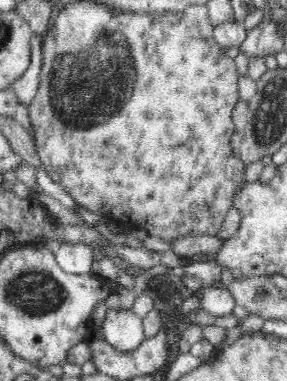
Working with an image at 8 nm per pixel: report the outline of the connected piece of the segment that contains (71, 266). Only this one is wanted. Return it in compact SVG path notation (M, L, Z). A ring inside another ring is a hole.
M61 244L54 247L54 253L60 268L72 275L92 272L92 264L100 257L94 248L87 244Z

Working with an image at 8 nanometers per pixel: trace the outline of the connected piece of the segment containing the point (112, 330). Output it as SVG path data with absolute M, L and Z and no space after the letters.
M108 309L100 329L106 342L122 353L135 351L145 339L142 319L132 309Z

